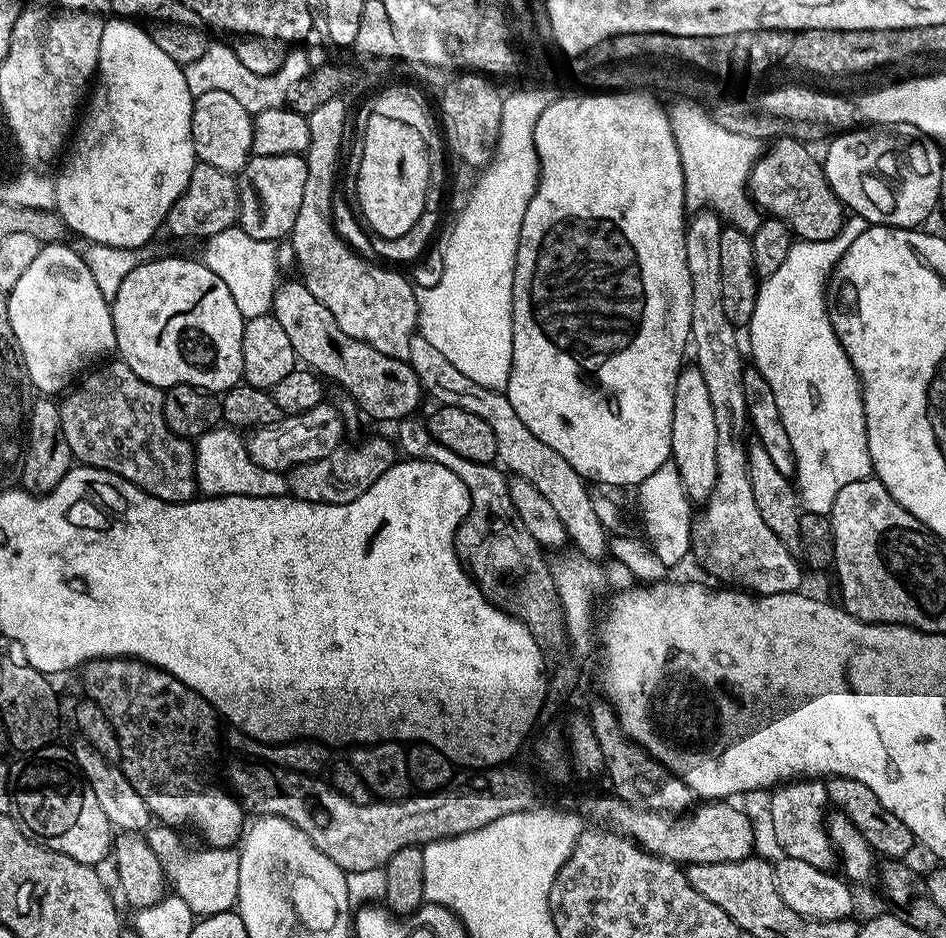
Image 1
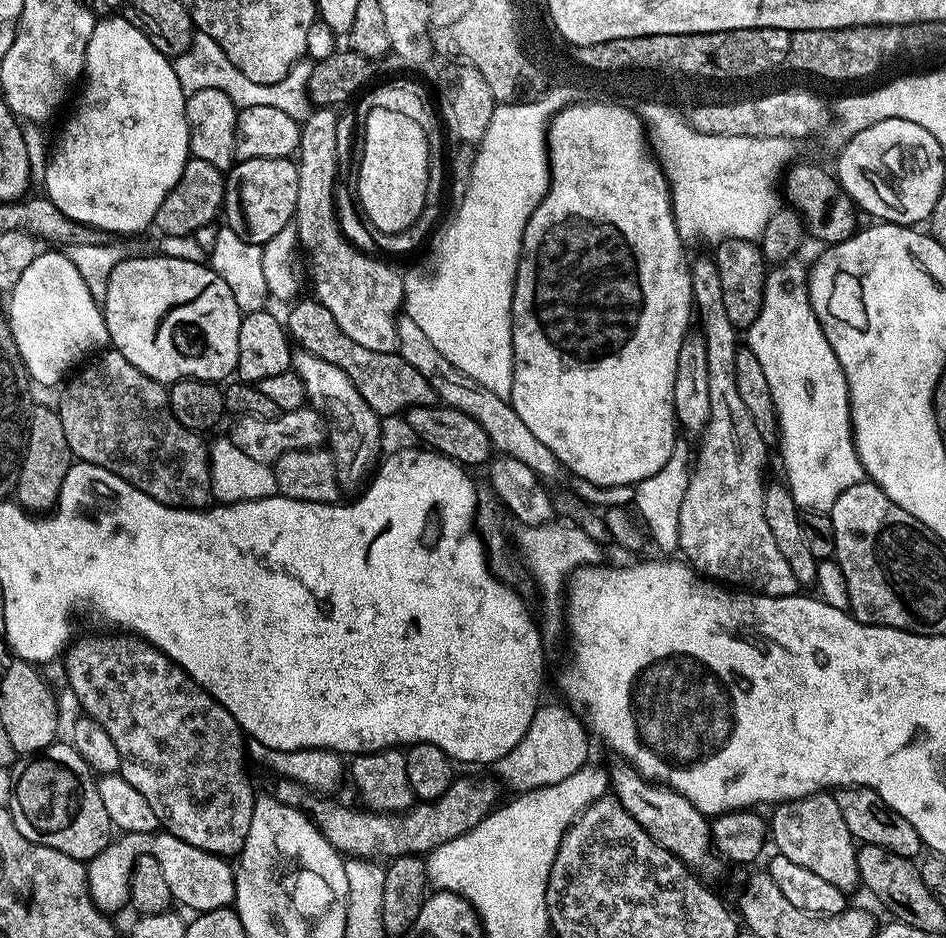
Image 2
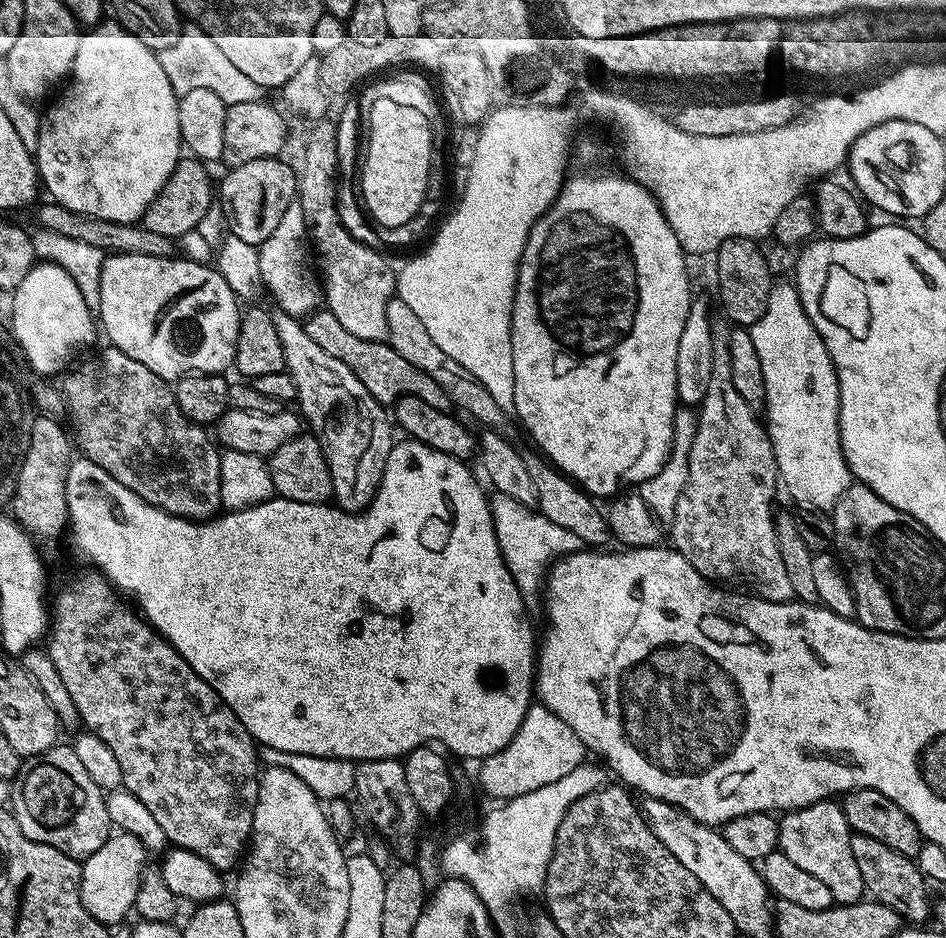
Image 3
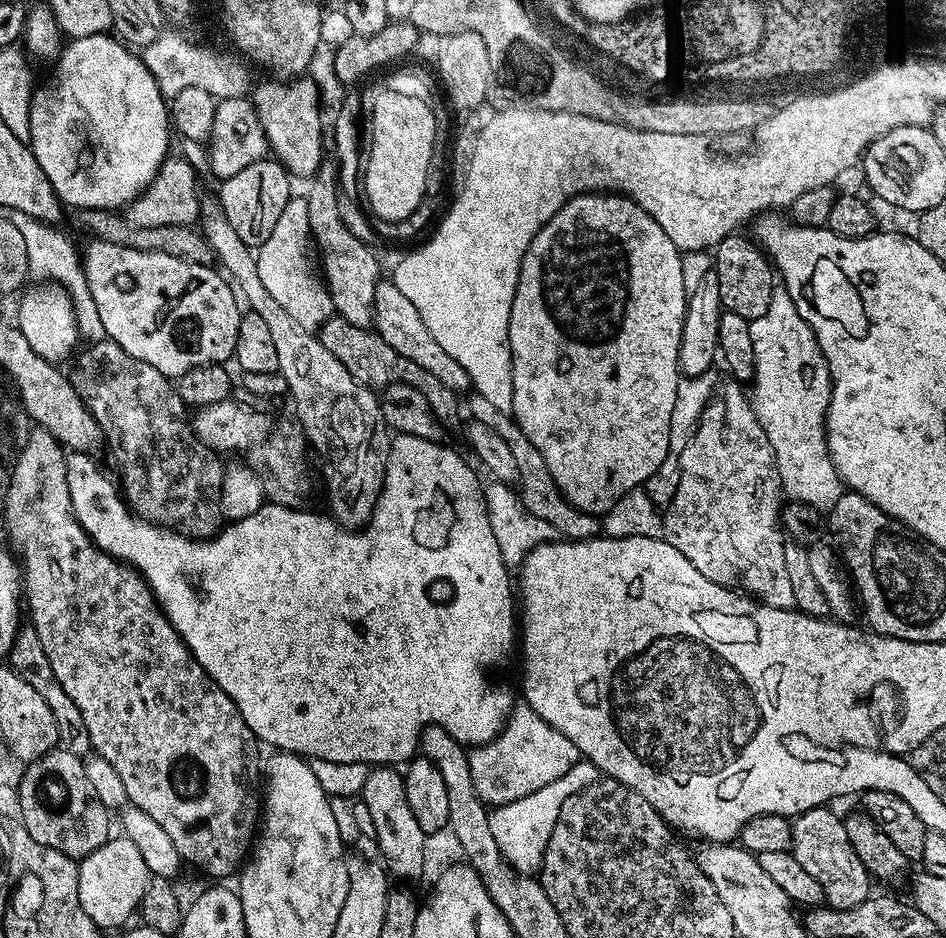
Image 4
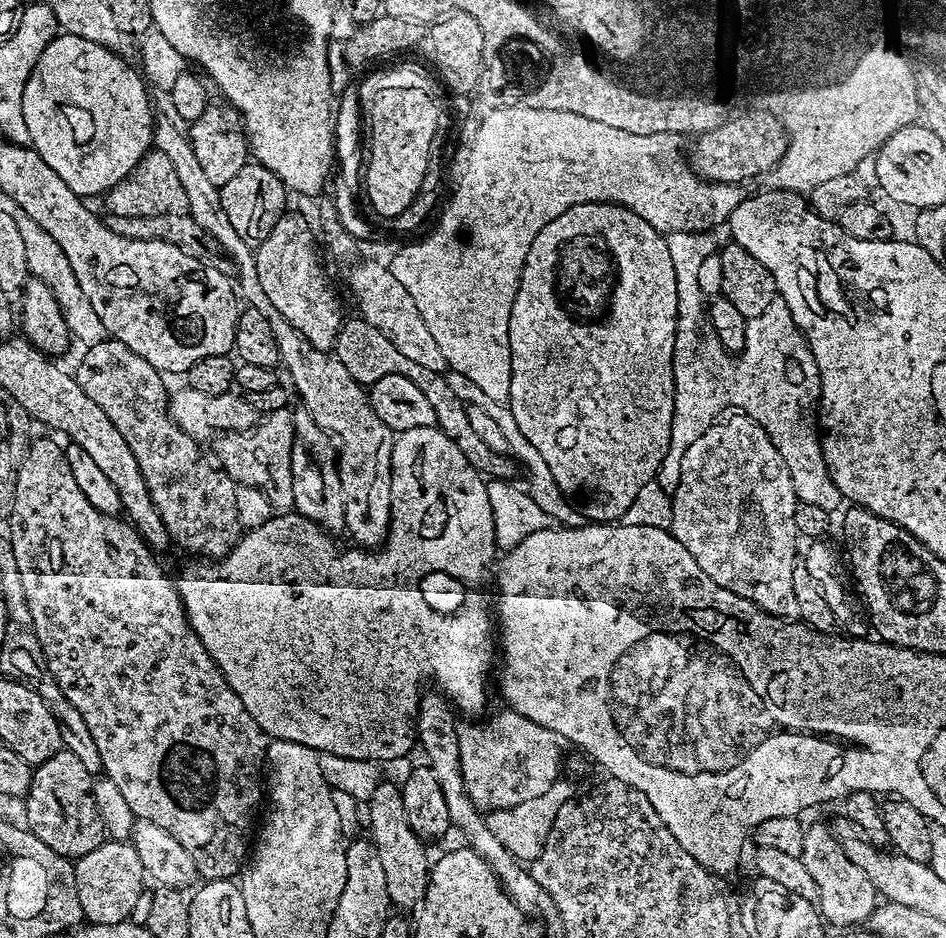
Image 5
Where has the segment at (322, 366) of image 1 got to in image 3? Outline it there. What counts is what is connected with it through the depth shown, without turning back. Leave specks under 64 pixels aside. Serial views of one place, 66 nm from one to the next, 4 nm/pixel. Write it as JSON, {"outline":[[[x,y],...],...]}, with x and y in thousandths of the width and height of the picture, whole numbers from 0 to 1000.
{"outline":[[[335,330],[329,334],[320,345],[319,353],[328,356],[328,360],[332,360],[332,365],[336,365],[336,369],[340,369],[340,373],[345,373],[345,377],[357,382],[357,386],[366,386],[366,390],[370,390],[370,394],[374,394],[378,407],[383,407],[383,412],[387,412],[387,416],[391,416],[391,420],[401,431],[414,433],[424,422],[437,422],[468,439],[473,439],[479,434],[477,424],[463,412],[463,407],[459,407],[457,403],[446,399],[446,394],[442,394],[442,390],[433,390],[433,386],[429,386],[429,382],[425,382],[425,377],[418,375],[413,367],[374,360],[374,356],[365,352],[362,343],[357,343],[357,339],[353,339],[353,335],[346,330]]]}

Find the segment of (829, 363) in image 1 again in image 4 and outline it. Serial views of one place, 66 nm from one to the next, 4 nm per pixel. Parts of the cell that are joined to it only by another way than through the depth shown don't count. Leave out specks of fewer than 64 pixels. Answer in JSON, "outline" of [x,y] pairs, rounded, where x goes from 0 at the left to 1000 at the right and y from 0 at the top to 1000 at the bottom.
{"outline":[[[827,305],[816,308],[814,330],[805,339],[794,342],[793,360],[797,360],[797,386],[799,394],[793,406],[793,430],[799,448],[810,458],[814,475],[820,485],[825,519],[830,530],[852,535],[868,544],[877,544],[885,537],[894,523],[894,517],[888,511],[886,501],[877,488],[875,479],[875,430],[879,423],[879,404],[875,398],[875,383],[869,377],[856,348],[844,335],[844,326]]]}

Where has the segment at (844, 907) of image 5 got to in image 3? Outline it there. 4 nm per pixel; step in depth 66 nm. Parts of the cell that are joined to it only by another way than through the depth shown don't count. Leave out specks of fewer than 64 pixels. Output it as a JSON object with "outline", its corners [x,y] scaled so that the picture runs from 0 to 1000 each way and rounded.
{"outline":[[[878,852],[866,853],[864,857],[854,857],[850,861],[839,861],[828,867],[825,874],[825,902],[823,907],[839,919],[848,928],[853,928],[855,932],[860,932],[860,936],[866,936],[873,946],[877,948],[881,961],[884,964],[903,964],[914,954],[911,932],[907,929],[907,922],[903,920],[902,907],[899,904],[902,886],[897,883],[892,862],[887,856]]]}

